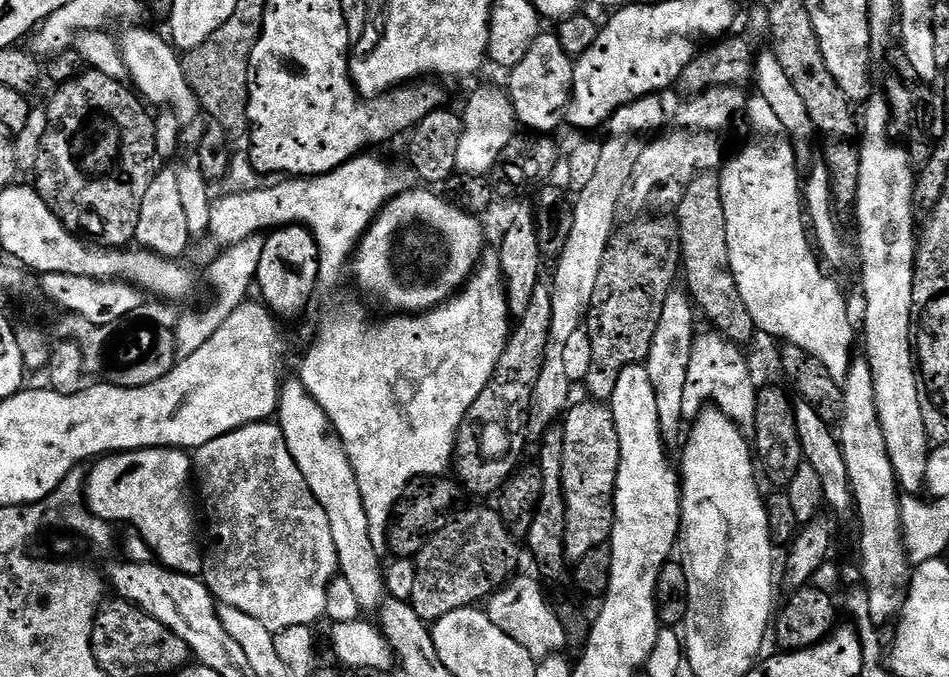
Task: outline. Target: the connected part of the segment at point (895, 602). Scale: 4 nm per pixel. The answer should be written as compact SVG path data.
M853 359L846 378L842 382L844 412L838 421L840 449L846 458L846 474L850 474L850 486L855 515L860 515L860 572L864 575L863 587L868 590L870 614L877 626L891 625L904 608L910 583L910 561L904 550L904 531L900 513L902 489L896 482L894 466L890 466L890 454L886 452L886 438L882 438L882 426L878 422L878 410L874 398L874 378L867 359Z

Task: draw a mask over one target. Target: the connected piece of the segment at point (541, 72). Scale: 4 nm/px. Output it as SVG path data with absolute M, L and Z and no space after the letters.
M541 34L530 46L526 58L511 69L509 76L512 77L506 83L506 91L512 98L517 121L528 127L525 129L536 134L552 134L560 123L565 123L564 111L568 107L568 99L572 97L573 63L573 57L562 50L562 42L558 42L555 34Z

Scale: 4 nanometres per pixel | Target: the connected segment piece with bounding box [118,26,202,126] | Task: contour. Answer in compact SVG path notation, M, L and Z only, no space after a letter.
M140 26L125 27L128 29L118 36L118 43L131 83L139 95L149 105L161 104L159 107L164 110L173 108L181 125L188 126L196 119L199 121L202 116L200 100L188 82L181 53L163 35L160 37L158 33L151 32L148 28L136 27Z

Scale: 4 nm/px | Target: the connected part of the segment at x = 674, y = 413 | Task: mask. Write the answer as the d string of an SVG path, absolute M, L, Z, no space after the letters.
M674 290L670 293L662 309L662 318L658 321L658 330L654 333L653 344L648 352L646 367L648 369L648 377L650 378L650 386L654 386L654 402L658 402L658 426L660 433L664 439L665 445L679 445L682 440L682 432L680 436L680 424L685 423L682 414L682 394L686 390L686 374L690 370L690 354L692 353L692 341L698 335L698 329L692 323L695 322L697 313L694 311L694 305L691 297L685 291Z

